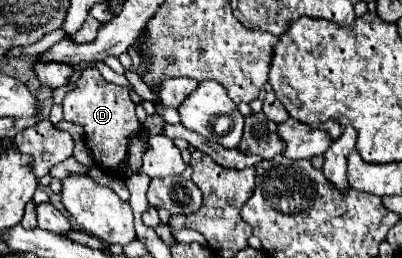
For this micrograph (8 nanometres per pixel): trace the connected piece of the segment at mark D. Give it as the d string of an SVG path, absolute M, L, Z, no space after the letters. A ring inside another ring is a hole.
M86 68L80 74L76 88L66 94L62 108L64 108L64 120L80 124L84 128L84 142L92 152L94 164L108 172L122 168L130 138L136 130L140 130L134 104L128 96L128 88L106 82L96 68Z

